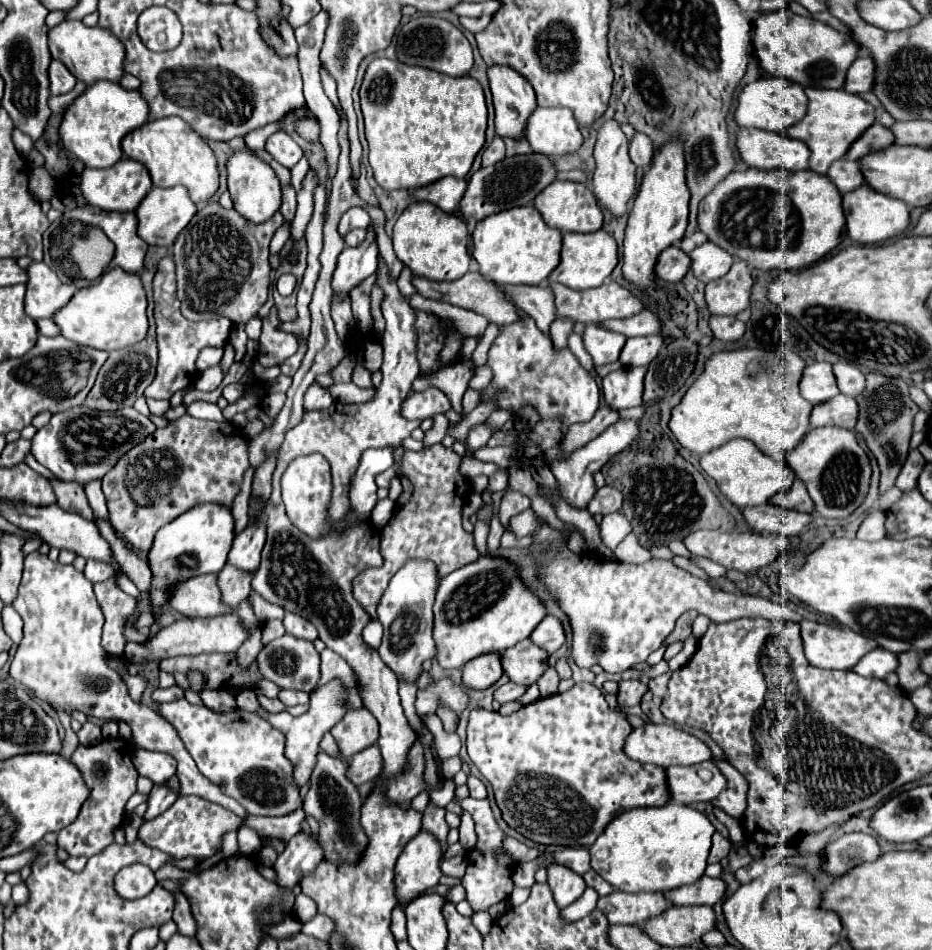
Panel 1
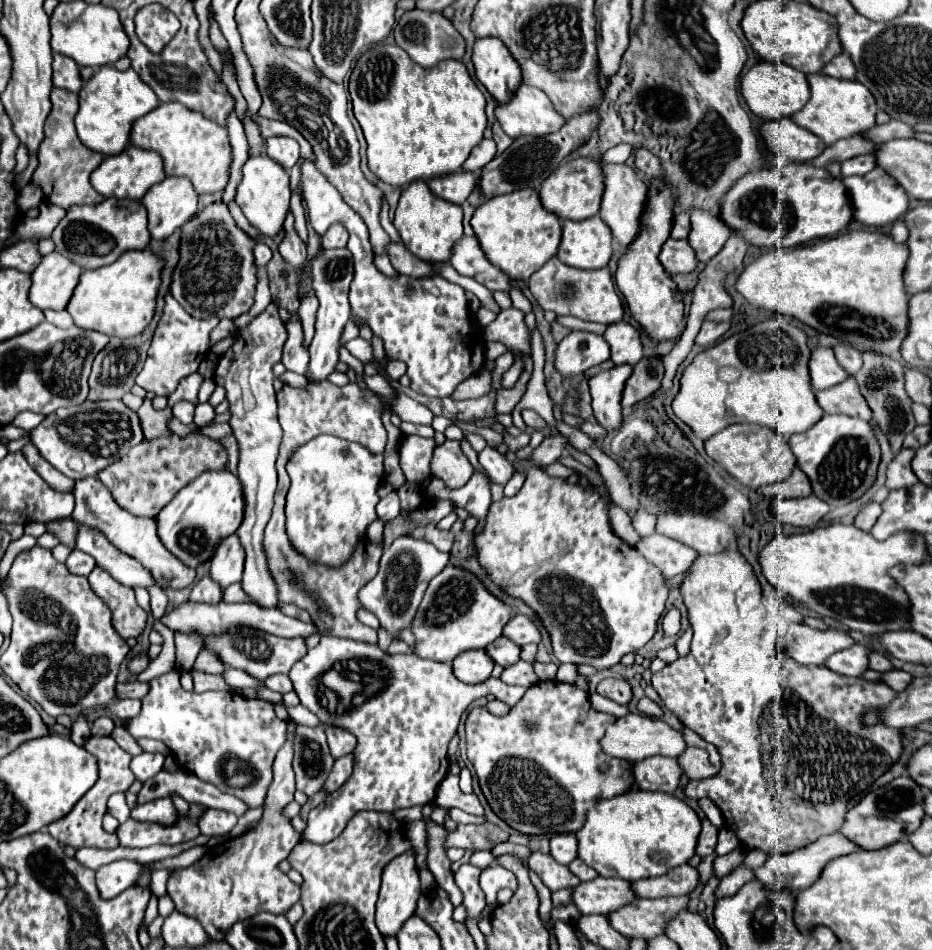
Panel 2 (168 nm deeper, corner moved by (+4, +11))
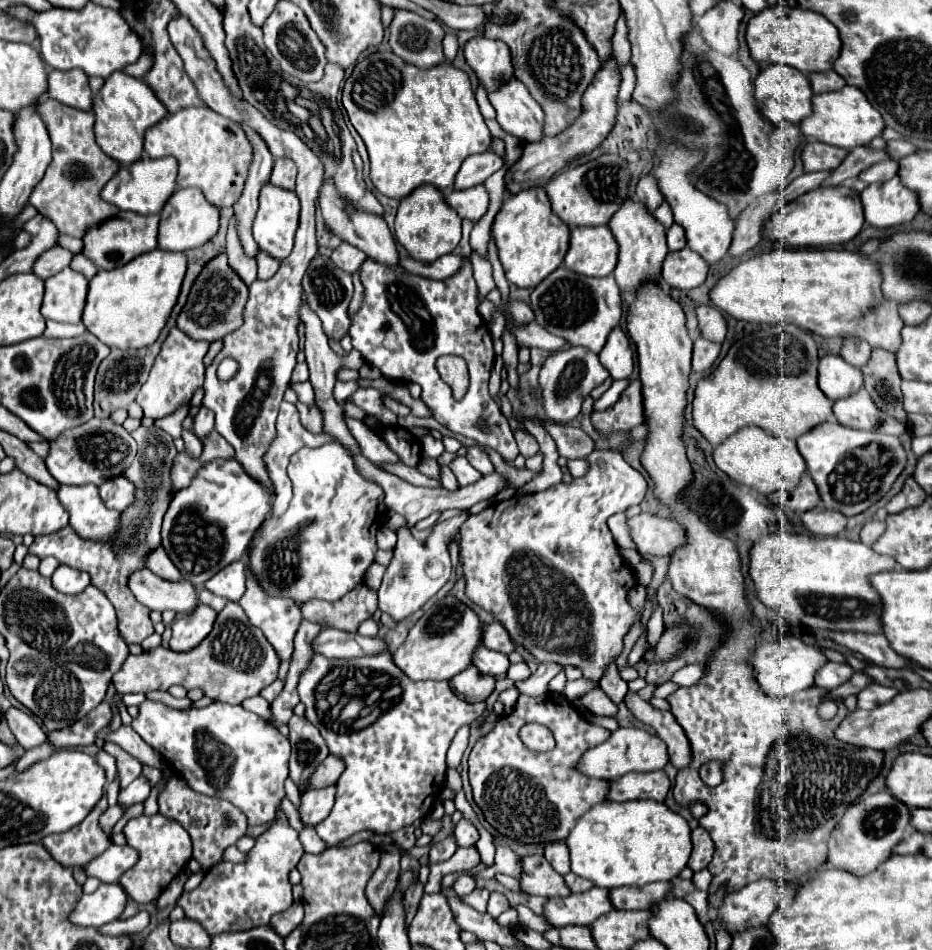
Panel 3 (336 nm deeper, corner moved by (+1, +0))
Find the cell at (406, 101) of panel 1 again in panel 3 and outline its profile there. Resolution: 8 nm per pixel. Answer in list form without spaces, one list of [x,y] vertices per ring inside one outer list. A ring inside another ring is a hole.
[[[392,51],[372,53],[358,61],[352,75],[346,79],[342,89],[342,105],[350,123],[368,147],[370,179],[386,197],[402,199],[422,183],[430,183],[438,189],[452,187],[452,179],[460,163],[474,153],[486,153],[492,143],[484,117],[478,111],[470,79],[452,63],[440,63],[432,69],[418,69]]]

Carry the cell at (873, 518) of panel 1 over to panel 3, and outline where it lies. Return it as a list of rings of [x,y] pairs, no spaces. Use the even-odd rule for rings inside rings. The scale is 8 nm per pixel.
[[[870,521],[870,523],[866,523],[866,525],[862,527],[862,531],[860,531],[860,541],[862,541],[864,545],[872,547],[872,545],[878,541],[878,537],[884,533],[884,529],[886,529],[886,523],[884,523],[884,521]]]

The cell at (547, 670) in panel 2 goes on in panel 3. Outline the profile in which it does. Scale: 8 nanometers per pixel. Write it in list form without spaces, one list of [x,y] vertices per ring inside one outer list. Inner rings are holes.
[[[525,662],[510,664],[506,677],[514,681],[523,681],[531,675],[530,669]]]

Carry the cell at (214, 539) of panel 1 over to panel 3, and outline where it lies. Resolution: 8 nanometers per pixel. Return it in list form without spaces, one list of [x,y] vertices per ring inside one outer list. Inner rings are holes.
[[[214,459],[202,463],[192,483],[174,495],[162,523],[162,547],[178,567],[182,579],[194,587],[204,585],[216,571],[242,559],[254,531],[270,513],[272,495],[250,477],[236,459]]]

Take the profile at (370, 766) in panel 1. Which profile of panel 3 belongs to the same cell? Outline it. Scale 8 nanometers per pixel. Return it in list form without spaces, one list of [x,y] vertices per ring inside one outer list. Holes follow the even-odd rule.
[[[326,787],[324,791],[306,791],[300,797],[298,813],[304,827],[314,827],[322,819],[326,819],[334,803],[334,793],[336,793],[336,787]]]

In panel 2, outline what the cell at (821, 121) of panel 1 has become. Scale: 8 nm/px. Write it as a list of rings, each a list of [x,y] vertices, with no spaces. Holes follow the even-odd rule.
[[[809,74],[809,88],[811,88],[811,98],[801,108],[795,112],[791,118],[805,130],[813,132],[817,138],[825,142],[825,146],[831,146],[833,142],[841,138],[849,138],[857,132],[869,130],[875,126],[875,114],[877,114],[877,104],[871,96],[871,92],[857,80],[837,80],[827,74]]]

